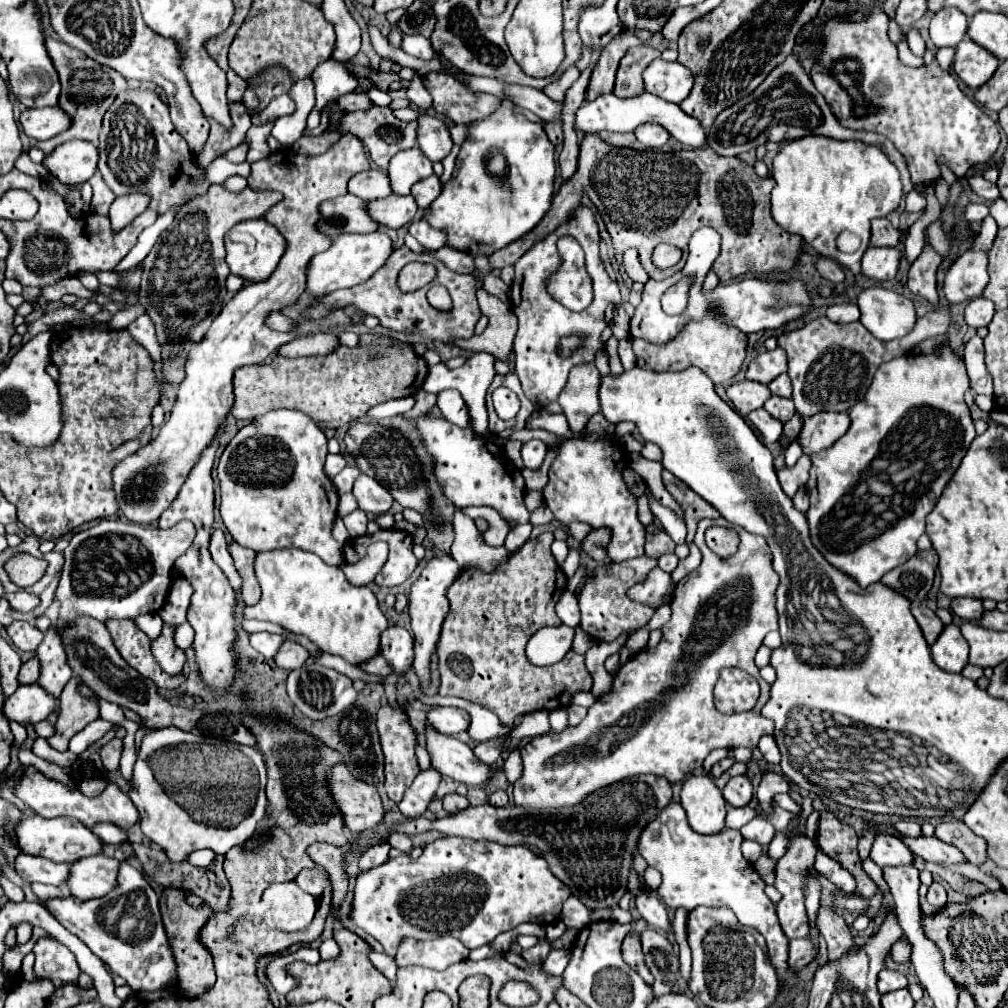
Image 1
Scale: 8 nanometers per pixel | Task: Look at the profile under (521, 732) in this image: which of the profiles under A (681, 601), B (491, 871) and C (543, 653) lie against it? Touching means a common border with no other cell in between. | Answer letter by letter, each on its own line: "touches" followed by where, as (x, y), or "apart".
A: touches (537, 736)
B: apart
C: apart

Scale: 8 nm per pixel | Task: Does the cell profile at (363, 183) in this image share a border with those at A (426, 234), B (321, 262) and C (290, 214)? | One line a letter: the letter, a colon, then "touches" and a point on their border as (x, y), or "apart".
A: apart
B: apart
C: touches (353, 175)

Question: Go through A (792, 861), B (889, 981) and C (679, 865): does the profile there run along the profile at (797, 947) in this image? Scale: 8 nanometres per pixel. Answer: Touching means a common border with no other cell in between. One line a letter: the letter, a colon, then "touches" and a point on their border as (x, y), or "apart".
A: touches (798, 937)
B: apart
C: touches (787, 958)

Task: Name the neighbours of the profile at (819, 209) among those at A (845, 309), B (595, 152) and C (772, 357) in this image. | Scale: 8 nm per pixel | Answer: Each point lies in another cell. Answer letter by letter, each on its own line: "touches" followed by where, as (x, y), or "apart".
A: apart
B: touches (774, 218)
C: apart

